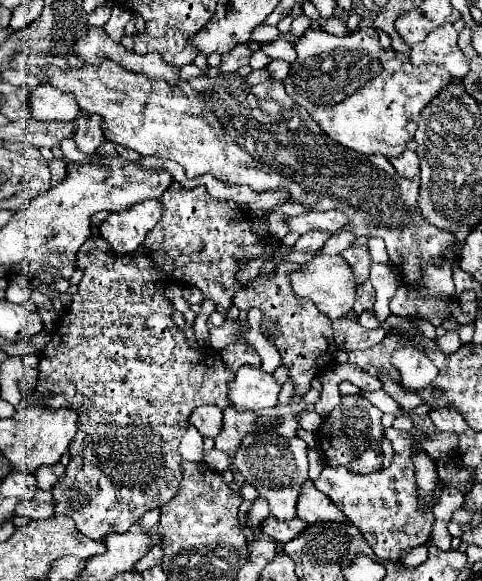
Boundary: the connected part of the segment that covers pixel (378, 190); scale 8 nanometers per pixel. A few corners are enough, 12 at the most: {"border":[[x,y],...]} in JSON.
{"border":[[47,66],[107,140],[379,236],[403,284],[455,236],[419,176],[283,88]]}

